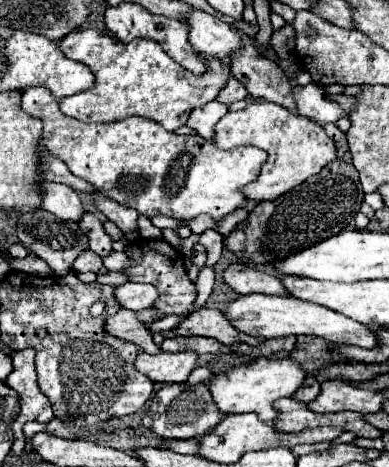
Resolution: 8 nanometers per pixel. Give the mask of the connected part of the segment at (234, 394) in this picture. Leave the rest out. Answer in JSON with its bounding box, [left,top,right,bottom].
[206,357,304,423]

